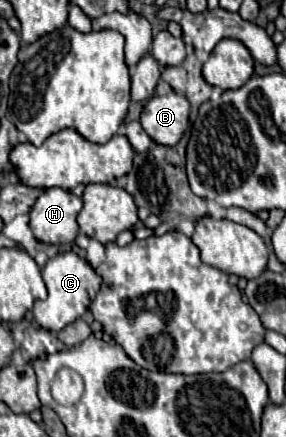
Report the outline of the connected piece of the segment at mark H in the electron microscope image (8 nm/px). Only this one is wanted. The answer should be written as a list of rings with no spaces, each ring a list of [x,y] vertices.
[[[47,188],[29,212],[33,236],[45,244],[73,242],[79,232],[75,218],[81,208],[83,202],[75,194],[61,188]]]

